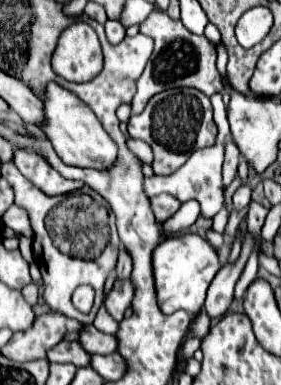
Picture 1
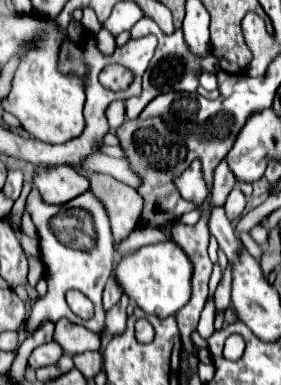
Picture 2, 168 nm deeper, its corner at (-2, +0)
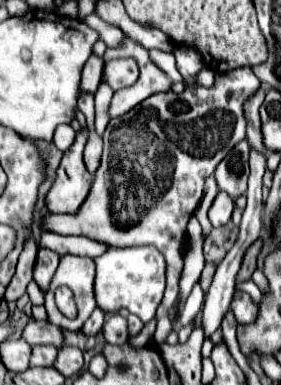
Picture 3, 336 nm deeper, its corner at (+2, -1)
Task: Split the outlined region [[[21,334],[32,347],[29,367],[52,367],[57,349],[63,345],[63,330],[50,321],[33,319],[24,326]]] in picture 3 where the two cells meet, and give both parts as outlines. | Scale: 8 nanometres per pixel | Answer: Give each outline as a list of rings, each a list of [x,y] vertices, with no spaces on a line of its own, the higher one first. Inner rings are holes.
[[[30,320],[21,334],[30,347],[53,343],[59,349],[63,345],[63,330],[50,321]]]
[[[53,343],[32,346],[29,367],[52,367],[56,356],[57,349]]]

